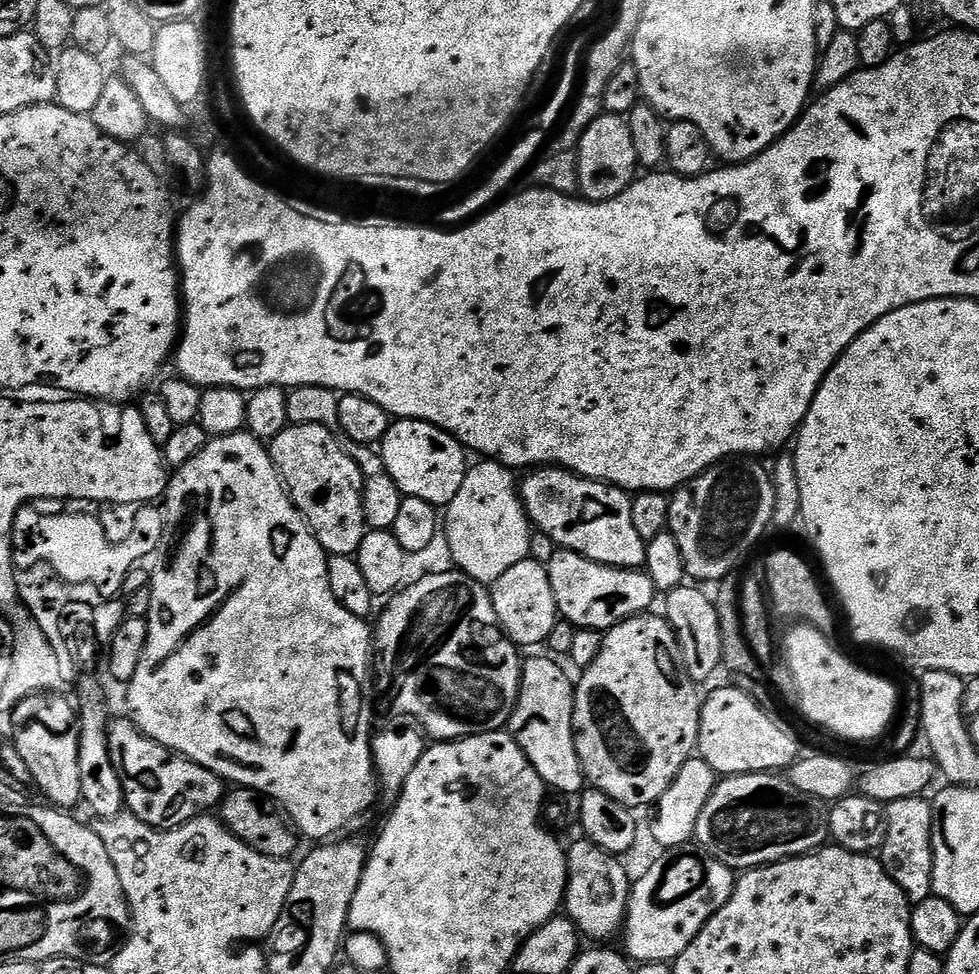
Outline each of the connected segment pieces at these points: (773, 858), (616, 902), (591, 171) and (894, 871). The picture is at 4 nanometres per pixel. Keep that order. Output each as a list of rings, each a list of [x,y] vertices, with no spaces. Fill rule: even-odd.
[[[747,772],[744,776],[729,776],[712,791],[702,818],[698,818],[694,840],[709,856],[733,870],[777,864],[792,856],[815,852],[829,843],[828,808],[825,801],[794,790],[792,783],[780,774]]]
[[[580,838],[573,848],[567,849],[566,855],[568,891],[564,894],[563,907],[567,915],[592,942],[608,942],[611,936],[619,937],[628,918],[630,879],[627,870],[617,857],[587,838]]]
[[[601,114],[582,134],[578,145],[578,178],[580,179],[579,195],[585,200],[609,200],[622,194],[638,176],[634,138],[630,138],[630,126],[623,116]]]
[[[924,796],[898,798],[884,809],[886,814],[886,842],[881,846],[878,859],[890,878],[898,882],[908,895],[909,905],[915,906],[933,895],[934,850],[932,849],[932,800]]]

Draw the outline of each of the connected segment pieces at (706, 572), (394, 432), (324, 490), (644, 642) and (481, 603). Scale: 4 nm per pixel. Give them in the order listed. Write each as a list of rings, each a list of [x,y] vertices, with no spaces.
[[[736,458],[731,462],[721,462],[715,464],[712,468],[708,468],[701,474],[696,476],[688,484],[677,488],[670,496],[670,518],[668,519],[668,531],[674,534],[674,542],[678,542],[678,550],[682,550],[682,562],[684,563],[685,573],[689,577],[692,576],[693,581],[704,582],[700,580],[716,580],[715,582],[723,582],[733,575],[732,571],[740,564],[740,559],[759,542],[764,536],[767,528],[773,527],[772,515],[774,514],[774,486],[772,485],[772,473],[767,467],[763,468],[763,463],[757,462],[752,458]]]
[[[397,419],[389,423],[388,432],[380,441],[378,451],[400,492],[437,506],[447,506],[454,494],[462,490],[464,475],[470,467],[470,460],[464,457],[464,445],[446,430],[425,420]]]
[[[289,424],[270,441],[272,464],[277,474],[284,481],[285,488],[292,498],[293,504],[299,510],[308,528],[329,556],[355,557],[358,546],[366,531],[364,522],[364,476],[358,466],[350,459],[345,445],[339,444],[337,433],[321,424]]]
[[[652,615],[632,616],[621,624],[615,624],[613,628],[609,628],[607,632],[603,633],[604,641],[602,642],[602,650],[598,650],[598,658],[594,658],[594,662],[590,662],[590,666],[579,673],[580,680],[578,676],[574,684],[576,701],[574,702],[574,714],[572,715],[572,733],[574,734],[574,742],[578,750],[580,765],[584,771],[585,781],[602,794],[610,794],[610,798],[614,798],[614,802],[625,804],[626,807],[633,810],[641,810],[640,808],[646,807],[647,804],[648,807],[655,805],[656,801],[662,798],[662,794],[666,794],[670,782],[674,782],[678,770],[682,770],[682,766],[688,760],[693,759],[700,743],[702,696],[696,693],[697,685],[688,677],[684,659],[680,653],[680,643],[672,625],[663,615]]]
[[[451,570],[452,572],[432,572],[429,576],[424,576],[421,580],[413,579],[411,583],[400,589],[387,601],[384,613],[380,616],[380,621],[374,624],[374,676],[380,679],[380,688],[384,692],[392,692],[392,708],[396,712],[401,712],[404,716],[413,716],[415,723],[433,741],[443,742],[445,740],[461,740],[467,736],[477,736],[483,732],[498,732],[507,725],[516,709],[516,703],[520,697],[520,679],[522,678],[522,652],[517,645],[512,643],[512,639],[500,629],[498,614],[494,614],[494,602],[492,593],[487,587],[474,578],[470,578],[465,572]]]

